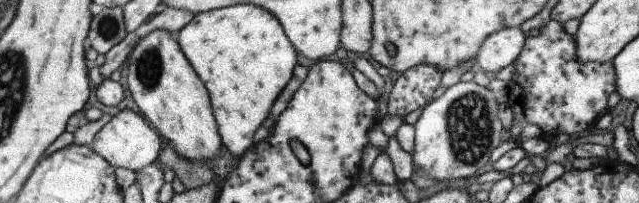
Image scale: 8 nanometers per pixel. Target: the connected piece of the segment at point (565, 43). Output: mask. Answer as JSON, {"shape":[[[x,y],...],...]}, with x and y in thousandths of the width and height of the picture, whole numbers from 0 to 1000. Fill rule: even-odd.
{"shape":[[[858,103],[858,123],[845,133],[842,172],[831,182],[823,172],[817,261],[804,291],[800,325],[804,330],[804,369],[793,404],[795,488],[792,522],[801,547],[801,616],[786,640],[784,700],[804,690],[812,704],[817,685],[833,675],[858,680],[870,655],[895,665],[923,635],[939,567],[950,547],[950,488],[961,443],[961,360],[958,360],[956,300],[948,310],[908,310],[898,271],[898,192],[883,163],[879,118],[870,103]]]}

